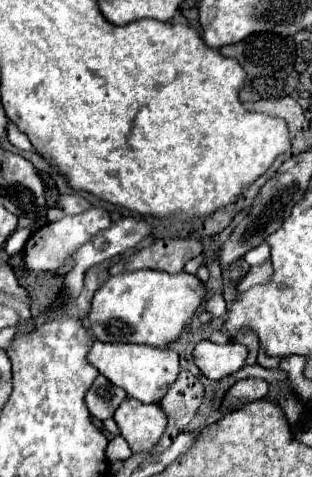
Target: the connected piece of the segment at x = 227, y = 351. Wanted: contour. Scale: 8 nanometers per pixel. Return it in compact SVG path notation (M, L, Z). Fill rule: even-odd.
M201 341L193 349L193 361L201 373L211 381L221 381L237 373L247 359L247 347L239 343L217 345L211 341Z

